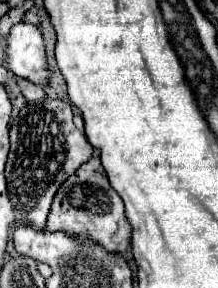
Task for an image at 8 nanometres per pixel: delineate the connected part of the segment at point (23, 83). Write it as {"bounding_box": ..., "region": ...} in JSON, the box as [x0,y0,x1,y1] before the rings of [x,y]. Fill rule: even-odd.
{"bounding_box":[17,78,45,102],"region":[[[17,78],[17,84],[19,84],[19,88],[21,88],[21,92],[23,92],[23,96],[25,96],[27,102],[45,100],[45,90],[43,90],[43,86],[37,86],[37,84],[29,82],[29,80],[19,80],[19,78]]]}

